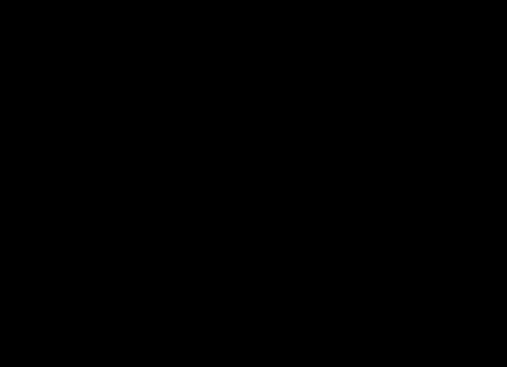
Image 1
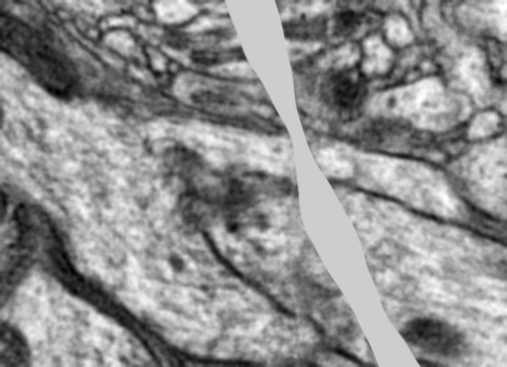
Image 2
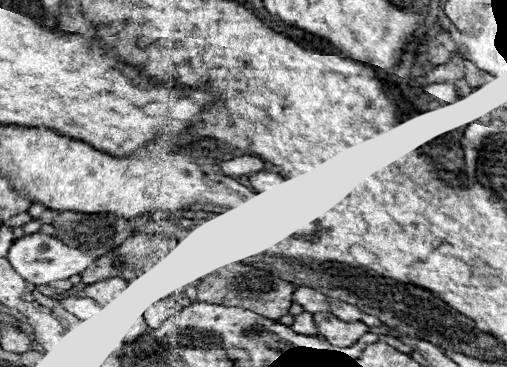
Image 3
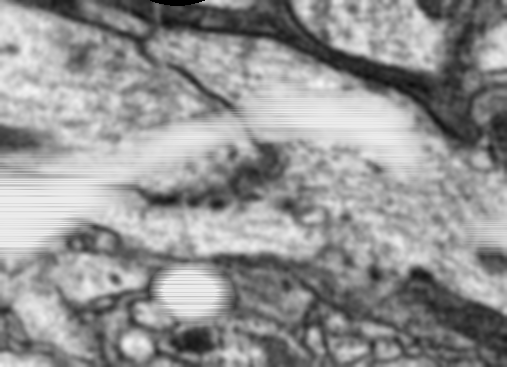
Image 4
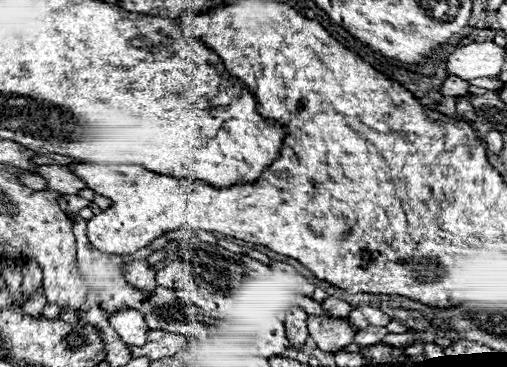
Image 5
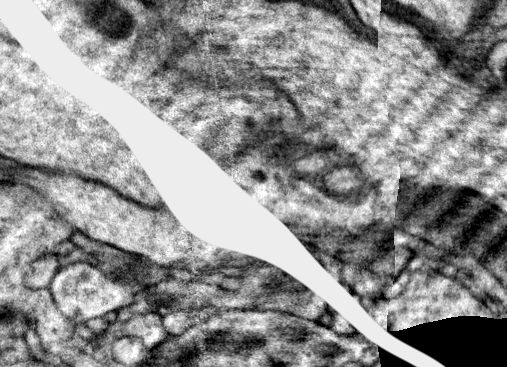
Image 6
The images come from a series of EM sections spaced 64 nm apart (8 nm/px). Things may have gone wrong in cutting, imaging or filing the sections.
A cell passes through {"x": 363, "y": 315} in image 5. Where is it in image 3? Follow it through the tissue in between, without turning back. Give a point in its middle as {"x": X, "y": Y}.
{"x": 340, "y": 309}

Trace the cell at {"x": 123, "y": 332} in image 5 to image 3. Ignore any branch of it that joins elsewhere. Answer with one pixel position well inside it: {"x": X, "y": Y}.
{"x": 84, "y": 309}

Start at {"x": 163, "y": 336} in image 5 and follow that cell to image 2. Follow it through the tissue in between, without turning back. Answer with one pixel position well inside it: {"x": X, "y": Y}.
{"x": 398, "y": 0}

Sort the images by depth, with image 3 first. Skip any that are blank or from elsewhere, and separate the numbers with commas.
3, 6, 2, 4, 5

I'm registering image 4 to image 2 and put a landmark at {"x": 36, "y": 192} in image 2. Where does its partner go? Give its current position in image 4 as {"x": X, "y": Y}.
{"x": 458, "y": 165}

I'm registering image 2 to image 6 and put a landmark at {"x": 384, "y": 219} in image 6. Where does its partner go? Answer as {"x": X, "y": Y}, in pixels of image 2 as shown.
{"x": 135, "y": 123}

